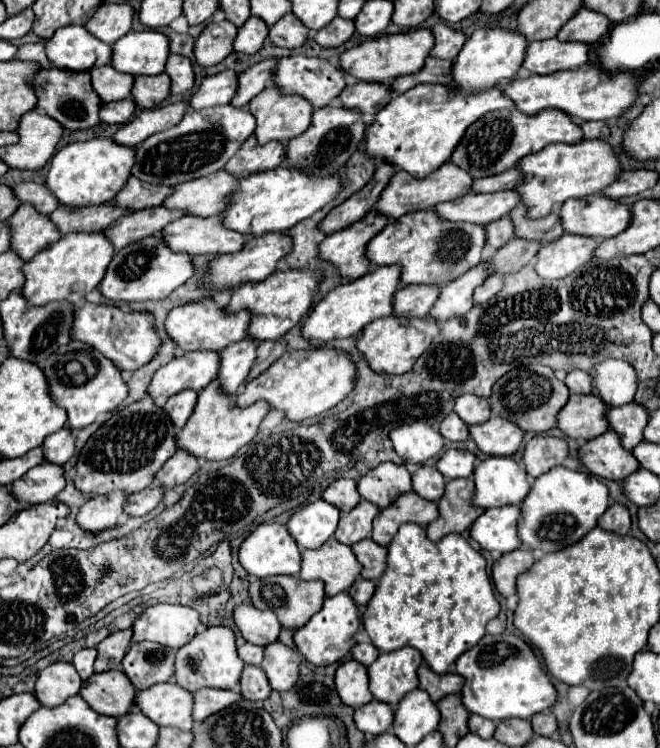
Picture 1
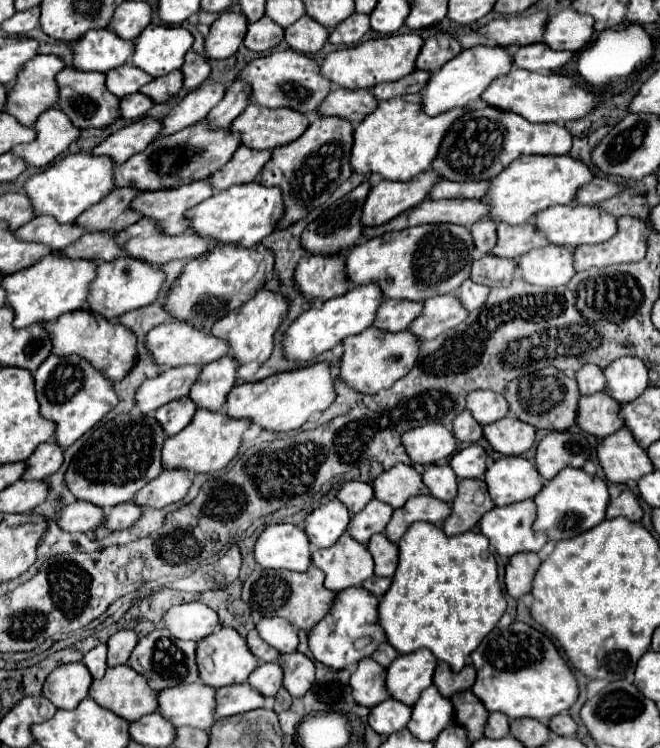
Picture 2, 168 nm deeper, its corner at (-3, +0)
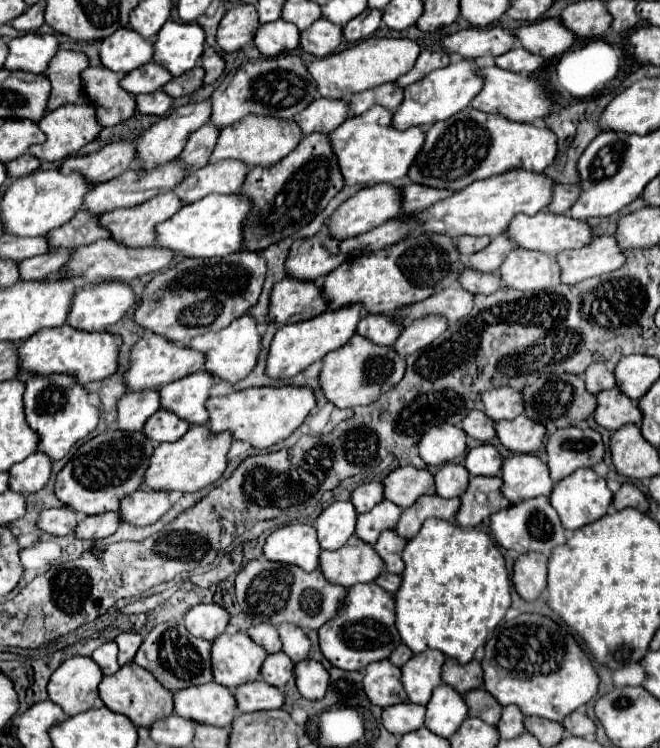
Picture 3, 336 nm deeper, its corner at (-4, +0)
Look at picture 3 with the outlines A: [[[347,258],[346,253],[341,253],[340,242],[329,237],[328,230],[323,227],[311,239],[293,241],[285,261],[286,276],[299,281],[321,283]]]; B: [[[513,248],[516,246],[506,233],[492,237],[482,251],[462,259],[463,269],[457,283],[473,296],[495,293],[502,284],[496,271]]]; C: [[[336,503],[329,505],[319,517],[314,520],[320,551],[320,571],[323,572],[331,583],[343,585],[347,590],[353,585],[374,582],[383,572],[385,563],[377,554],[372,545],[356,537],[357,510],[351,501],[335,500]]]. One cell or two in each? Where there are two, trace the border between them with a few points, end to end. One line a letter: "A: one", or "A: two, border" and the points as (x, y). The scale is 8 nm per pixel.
A: one
B: two, border (463, 268), (470, 267), (480, 272), (495, 273)
C: two, border (354, 534), (340, 547), (322, 550)

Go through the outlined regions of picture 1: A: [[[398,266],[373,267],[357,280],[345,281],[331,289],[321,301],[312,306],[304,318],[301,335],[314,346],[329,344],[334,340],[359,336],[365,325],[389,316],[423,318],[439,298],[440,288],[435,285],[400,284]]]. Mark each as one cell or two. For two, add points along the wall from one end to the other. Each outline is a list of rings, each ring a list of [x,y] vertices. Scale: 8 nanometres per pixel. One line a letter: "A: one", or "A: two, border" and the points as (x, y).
A: two, border (400, 284), (392, 297), (392, 315)

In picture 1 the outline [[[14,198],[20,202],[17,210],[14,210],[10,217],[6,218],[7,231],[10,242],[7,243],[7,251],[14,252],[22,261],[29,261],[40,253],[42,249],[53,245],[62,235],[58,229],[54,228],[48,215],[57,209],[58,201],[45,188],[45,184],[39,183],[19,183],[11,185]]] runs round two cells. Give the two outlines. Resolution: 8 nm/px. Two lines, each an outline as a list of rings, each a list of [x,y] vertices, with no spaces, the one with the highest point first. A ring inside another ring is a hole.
[[[19,183],[11,185],[14,198],[20,204],[30,204],[34,212],[42,213],[42,216],[50,215],[57,209],[58,201],[45,188],[45,184],[39,183]]]
[[[30,204],[18,205],[17,210],[6,218],[6,226],[10,236],[7,251],[14,252],[22,261],[29,261],[62,236],[49,217],[34,212]]]

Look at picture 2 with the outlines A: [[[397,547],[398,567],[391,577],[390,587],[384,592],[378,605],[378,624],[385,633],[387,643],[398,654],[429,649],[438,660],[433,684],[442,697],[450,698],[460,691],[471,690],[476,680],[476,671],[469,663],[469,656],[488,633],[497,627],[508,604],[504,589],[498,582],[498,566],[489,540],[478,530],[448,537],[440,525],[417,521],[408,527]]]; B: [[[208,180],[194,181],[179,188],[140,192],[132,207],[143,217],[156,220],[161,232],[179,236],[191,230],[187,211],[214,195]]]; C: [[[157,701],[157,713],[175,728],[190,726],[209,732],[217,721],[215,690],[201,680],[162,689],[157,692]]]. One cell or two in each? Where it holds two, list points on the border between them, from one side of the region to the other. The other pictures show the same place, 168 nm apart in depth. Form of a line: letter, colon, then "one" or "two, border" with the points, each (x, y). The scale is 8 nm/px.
A: two, border (438, 661), (444, 662), (454, 671), (460, 670), (468, 663)
B: one
C: one

